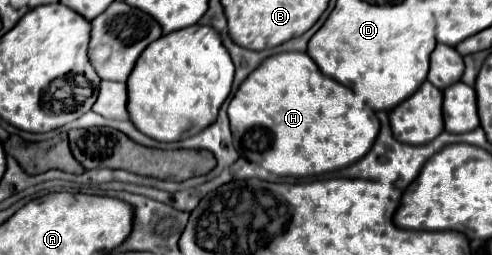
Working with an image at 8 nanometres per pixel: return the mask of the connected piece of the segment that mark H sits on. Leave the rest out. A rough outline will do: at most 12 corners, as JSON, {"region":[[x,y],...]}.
{"region":[[307,53],[229,103],[237,151],[279,177],[343,169],[379,119]]}

